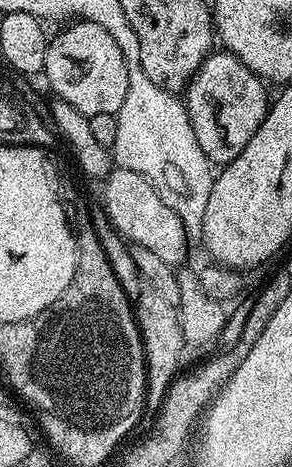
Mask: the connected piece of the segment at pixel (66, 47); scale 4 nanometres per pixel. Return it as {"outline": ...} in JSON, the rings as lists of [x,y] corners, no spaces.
{"outline":[[[75,21],[47,45],[42,70],[47,83],[52,87],[54,98],[64,99],[88,117],[97,113],[119,114],[125,105],[125,93],[129,93],[129,69],[117,41],[101,29],[101,25]]]}

